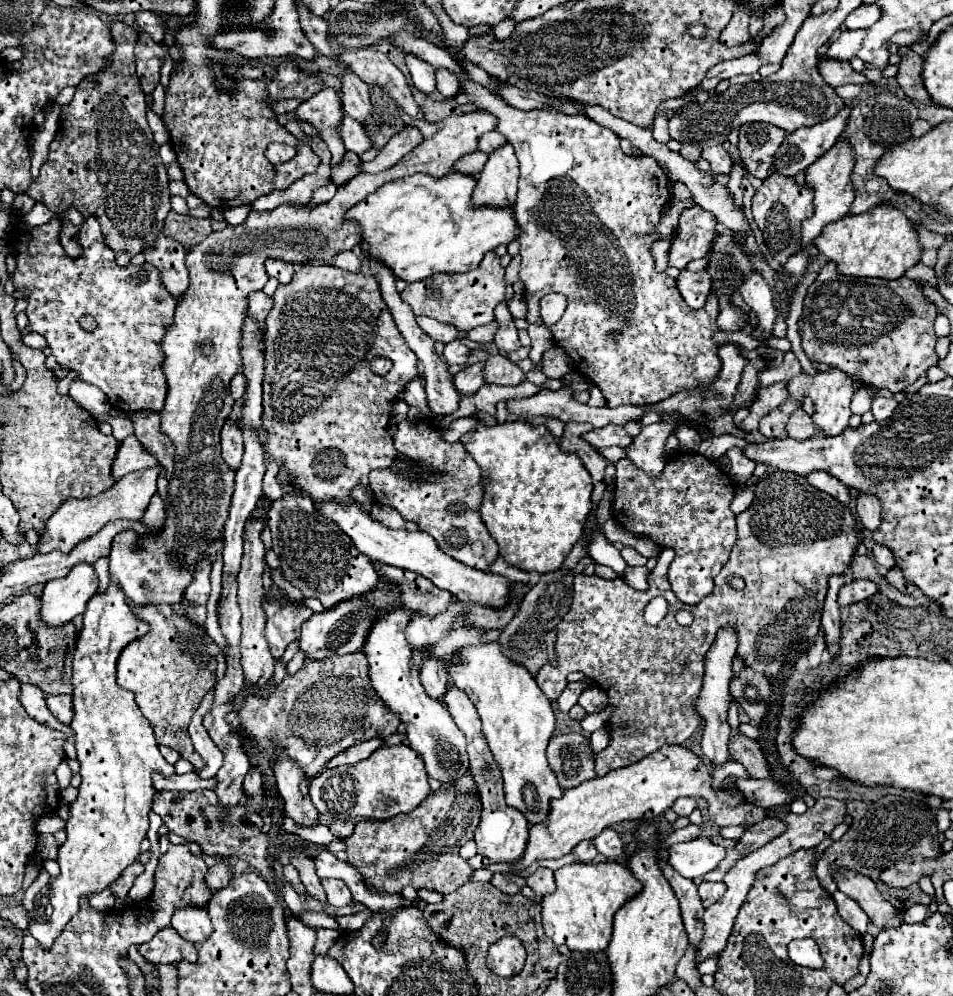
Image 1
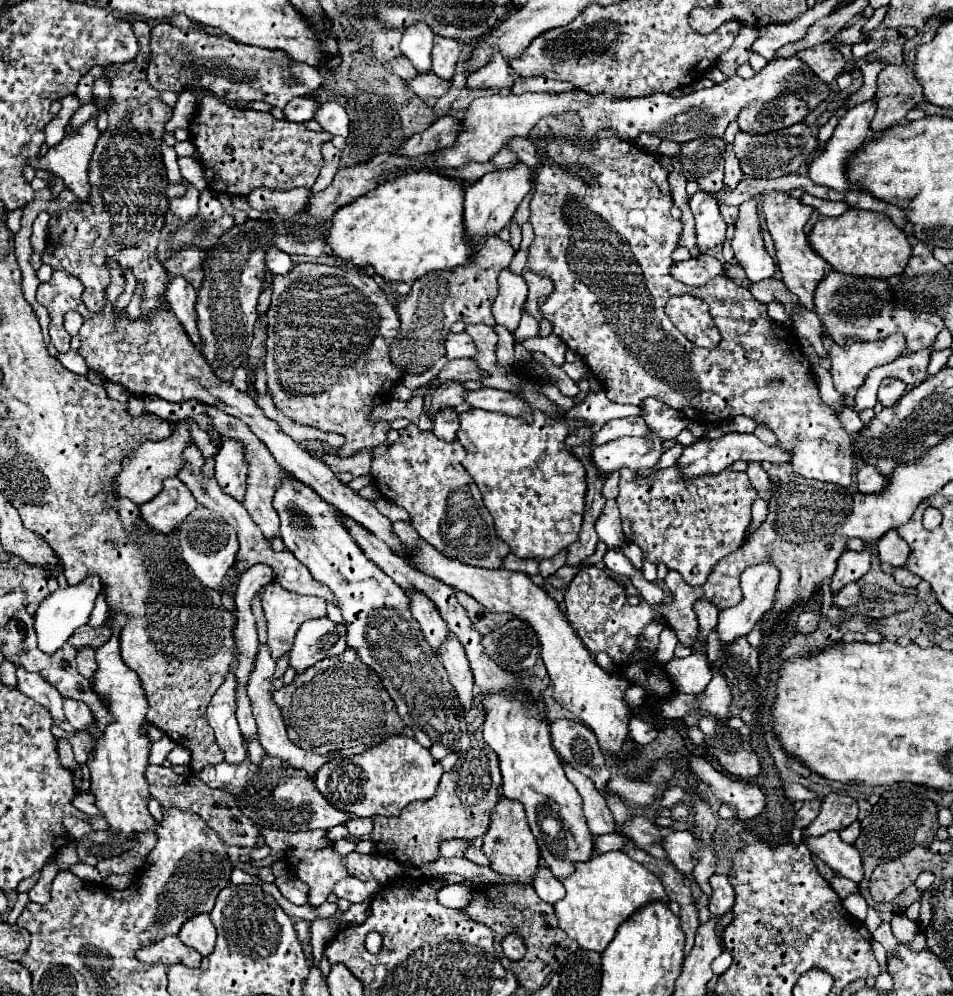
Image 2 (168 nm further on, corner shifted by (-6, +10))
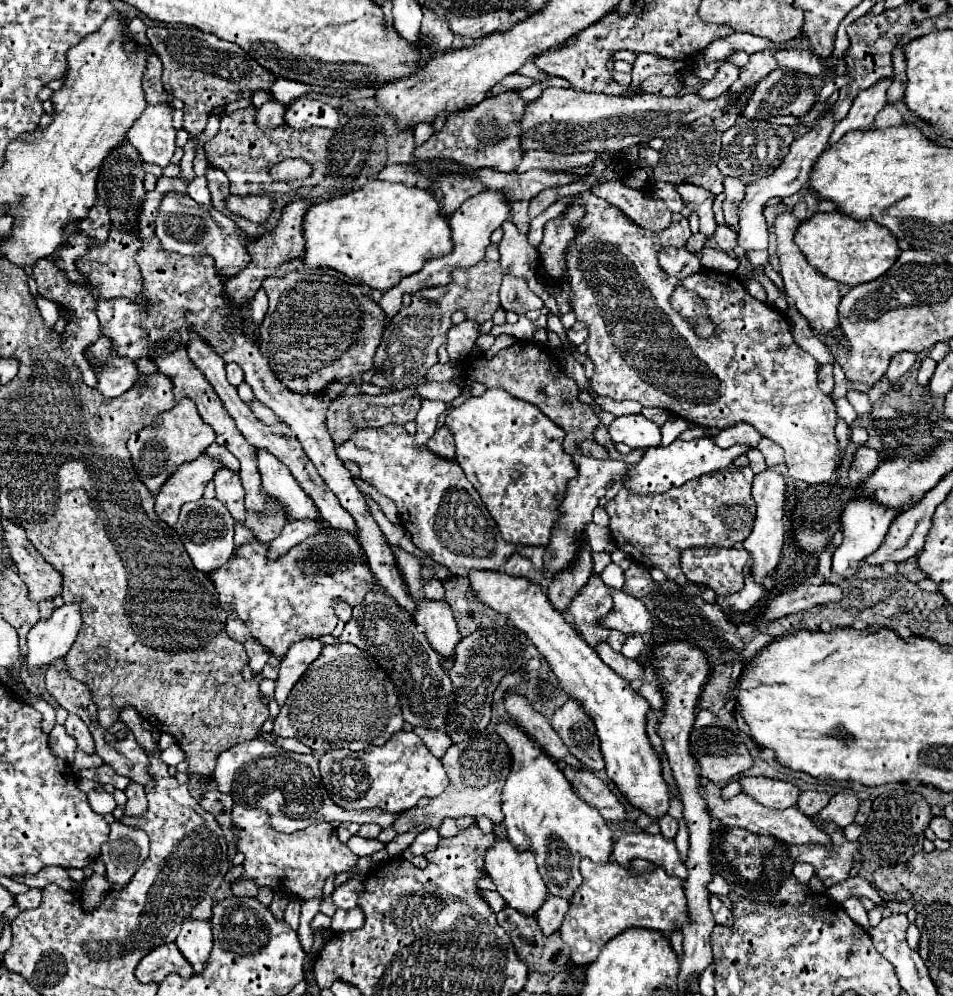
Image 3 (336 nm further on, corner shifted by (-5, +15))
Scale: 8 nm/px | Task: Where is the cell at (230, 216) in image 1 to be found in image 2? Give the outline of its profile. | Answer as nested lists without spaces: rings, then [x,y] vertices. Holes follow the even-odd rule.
[[[260,188],[254,190],[248,196],[248,202],[252,208],[262,210],[262,212],[276,212],[280,218],[290,220],[292,216],[300,214],[300,210],[304,210],[304,202],[308,200],[310,190],[268,190],[268,188]]]

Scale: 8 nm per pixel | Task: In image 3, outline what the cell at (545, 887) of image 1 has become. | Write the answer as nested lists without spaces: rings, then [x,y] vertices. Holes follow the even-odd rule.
[[[547,895],[547,901],[543,901],[543,909],[539,909],[539,913],[537,913],[539,925],[541,925],[545,935],[551,935],[551,933],[555,933],[559,929],[567,909],[569,909],[569,901],[567,899],[555,897],[555,895]]]

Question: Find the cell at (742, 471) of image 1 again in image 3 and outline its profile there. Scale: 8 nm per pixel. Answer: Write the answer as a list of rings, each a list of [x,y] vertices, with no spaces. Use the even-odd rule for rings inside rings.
[[[767,469],[759,475],[755,475],[753,481],[753,499],[757,503],[757,517],[751,535],[745,539],[743,547],[751,553],[753,561],[749,567],[749,577],[757,583],[763,585],[765,577],[775,571],[775,567],[781,561],[781,549],[785,543],[785,529],[783,529],[783,509],[785,509],[785,479],[779,471]]]

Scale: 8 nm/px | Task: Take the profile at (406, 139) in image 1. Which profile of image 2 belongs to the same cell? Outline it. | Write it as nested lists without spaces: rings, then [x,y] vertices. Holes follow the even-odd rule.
[[[462,116],[438,118],[428,130],[424,130],[422,134],[414,134],[412,138],[408,138],[408,142],[404,142],[404,146],[402,146],[404,154],[416,158],[420,154],[432,154],[436,150],[456,146],[456,138],[458,138],[460,126],[462,126],[460,122],[462,122]]]

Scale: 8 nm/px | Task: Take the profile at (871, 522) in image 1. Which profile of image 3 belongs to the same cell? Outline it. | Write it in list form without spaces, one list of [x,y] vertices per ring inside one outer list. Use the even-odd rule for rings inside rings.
[[[859,447],[853,459],[853,465],[849,469],[849,479],[851,485],[857,487],[861,485],[877,467],[879,467],[881,459],[879,459],[879,451],[871,449],[871,447]]]

